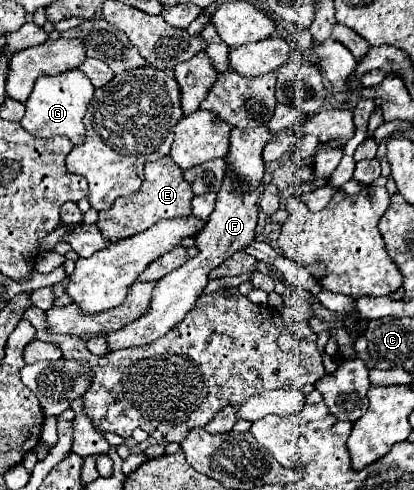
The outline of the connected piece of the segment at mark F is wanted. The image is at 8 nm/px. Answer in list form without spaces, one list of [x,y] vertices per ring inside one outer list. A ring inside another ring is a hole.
[[[227,169],[227,179],[223,179],[223,185],[217,193],[215,211],[211,213],[211,217],[209,217],[205,229],[199,233],[199,237],[195,237],[197,255],[193,259],[187,259],[173,273],[169,273],[157,281],[157,287],[153,291],[153,299],[151,299],[151,307],[143,317],[125,325],[119,331],[107,333],[109,349],[123,349],[123,347],[137,347],[137,345],[153,343],[155,339],[163,337],[163,333],[173,329],[179,321],[183,321],[183,317],[191,311],[191,307],[199,299],[203,287],[207,285],[209,271],[215,269],[217,265],[221,265],[225,259],[229,259],[235,251],[251,245],[251,241],[255,239],[257,201],[259,201],[259,189],[255,189],[255,193],[239,193],[239,189],[235,189],[235,181],[231,181],[231,169]]]

